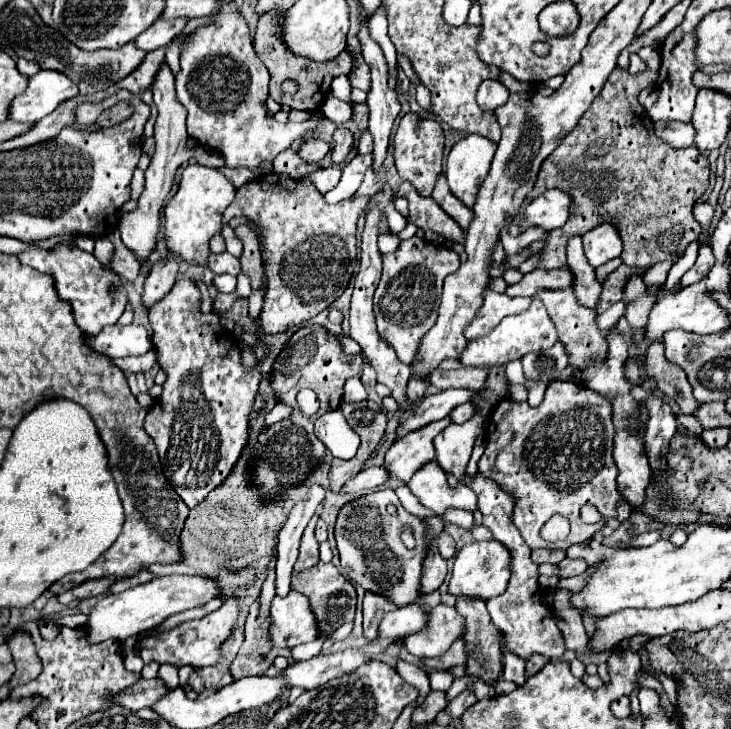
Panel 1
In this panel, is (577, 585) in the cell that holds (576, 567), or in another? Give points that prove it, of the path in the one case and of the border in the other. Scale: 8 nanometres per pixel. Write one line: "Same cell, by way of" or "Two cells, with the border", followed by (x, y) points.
Two cells, with the border (559, 578), (568, 578), (581, 575)

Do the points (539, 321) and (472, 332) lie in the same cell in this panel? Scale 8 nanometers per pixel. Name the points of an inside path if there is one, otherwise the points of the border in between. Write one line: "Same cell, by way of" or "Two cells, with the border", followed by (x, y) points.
Two cells, with the border (470, 341), (482, 338), (483, 336), (487, 336), (487, 334), (490, 334), (507, 316), (519, 315), (523, 312), (526, 312), (531, 307), (534, 297)

